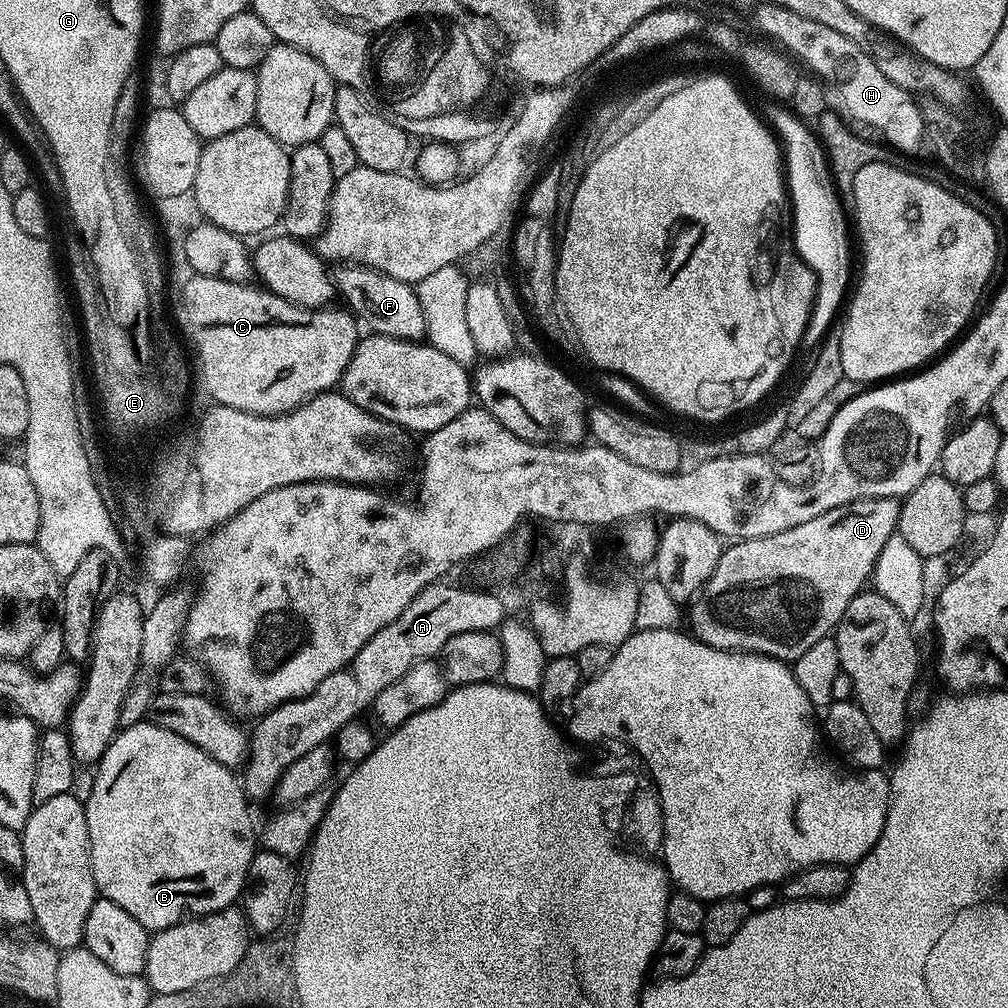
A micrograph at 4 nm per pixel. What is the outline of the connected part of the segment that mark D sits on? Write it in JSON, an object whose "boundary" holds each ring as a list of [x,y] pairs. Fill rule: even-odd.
{"boundary":[[[867,496],[865,500],[855,500],[844,508],[835,508],[826,514],[818,514],[818,518],[810,518],[810,522],[802,522],[802,526],[794,526],[794,530],[782,530],[778,534],[770,534],[762,538],[738,540],[729,543],[721,551],[718,566],[714,566],[714,574],[710,574],[708,581],[700,587],[700,591],[696,593],[691,601],[691,635],[704,644],[709,644],[715,648],[726,648],[733,652],[757,652],[759,656],[769,656],[775,660],[794,662],[802,654],[806,654],[806,650],[810,650],[810,646],[814,646],[814,642],[830,635],[840,619],[843,618],[843,612],[846,610],[847,604],[862,591],[862,587],[865,585],[863,583],[869,581],[883,546],[886,545],[892,534],[897,531],[900,522],[900,506],[901,501],[890,496]]]}

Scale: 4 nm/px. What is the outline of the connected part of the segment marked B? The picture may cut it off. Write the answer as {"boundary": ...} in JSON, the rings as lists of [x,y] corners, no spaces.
{"boundary":[[[141,722],[141,723],[139,723],[139,724],[130,724],[130,725],[127,725],[127,726],[124,726],[124,727],[121,727],[121,728],[120,728],[120,729],[119,729],[119,731],[117,731],[117,734],[116,734],[116,737],[115,737],[115,738],[113,738],[113,740],[112,740],[112,741],[111,741],[111,742],[110,742],[110,746],[109,746],[109,747],[108,747],[108,749],[107,749],[107,750],[105,750],[105,752],[104,752],[104,756],[103,756],[103,757],[102,757],[102,759],[101,759],[101,760],[100,760],[100,761],[99,761],[99,762],[98,762],[98,767],[97,767],[97,768],[96,768],[96,769],[95,769],[95,771],[96,771],[96,770],[97,770],[97,772],[96,772],[96,777],[94,777],[94,778],[93,778],[93,780],[92,780],[92,793],[90,793],[90,794],[89,794],[89,796],[88,796],[88,800],[87,800],[87,796],[86,796],[86,803],[85,803],[85,804],[84,804],[84,813],[85,813],[85,814],[86,814],[86,826],[87,826],[87,827],[88,827],[88,849],[89,849],[89,850],[90,850],[90,866],[91,866],[91,867],[92,867],[92,873],[93,873],[93,874],[94,874],[94,882],[95,882],[95,883],[96,883],[96,891],[97,891],[97,893],[99,893],[99,895],[100,895],[100,896],[101,896],[101,897],[103,897],[103,899],[106,899],[106,900],[109,900],[109,901],[110,901],[110,902],[114,902],[114,906],[122,906],[122,910],[126,910],[126,914],[130,914],[130,918],[138,918],[138,922],[139,922],[139,923],[140,923],[140,925],[142,925],[142,926],[143,926],[143,928],[147,928],[147,929],[148,929],[148,931],[149,931],[149,933],[152,933],[152,934],[155,934],[155,933],[158,933],[158,932],[161,932],[161,930],[162,930],[162,929],[163,929],[163,928],[169,928],[169,927],[170,927],[170,926],[174,926],[174,925],[175,925],[175,924],[176,924],[176,923],[177,923],[177,922],[178,922],[178,921],[179,921],[179,920],[183,920],[183,919],[185,919],[185,918],[191,918],[191,917],[193,917],[193,916],[205,916],[205,915],[206,915],[206,914],[210,914],[210,913],[211,913],[211,912],[220,912],[220,911],[222,911],[222,910],[223,910],[223,909],[224,909],[224,908],[231,908],[231,907],[233,907],[233,905],[235,905],[235,904],[236,904],[236,903],[237,903],[237,901],[239,901],[239,900],[240,900],[240,899],[241,899],[241,896],[242,896],[242,893],[243,893],[243,891],[244,891],[244,883],[245,883],[245,882],[246,882],[246,874],[247,874],[247,873],[248,873],[248,871],[249,871],[249,870],[250,870],[250,862],[251,862],[251,861],[252,861],[252,853],[253,853],[253,852],[255,852],[255,851],[257,851],[257,848],[258,848],[258,844],[257,844],[257,841],[256,841],[256,840],[255,840],[255,839],[254,839],[254,832],[253,832],[253,836],[252,836],[252,820],[251,820],[251,818],[250,818],[250,817],[248,817],[248,807],[250,807],[250,801],[249,801],[249,799],[248,799],[248,797],[247,797],[247,796],[245,796],[245,794],[244,794],[244,790],[243,790],[243,787],[242,787],[242,784],[241,784],[241,781],[240,781],[240,780],[239,780],[239,779],[238,779],[238,776],[237,776],[237,773],[236,773],[236,772],[235,772],[235,771],[233,771],[233,769],[230,769],[230,768],[227,768],[227,767],[226,767],[226,766],[222,766],[222,765],[221,765],[221,764],[219,764],[219,763],[218,763],[218,762],[214,762],[214,758],[210,758],[210,754],[206,754],[206,753],[205,753],[205,752],[203,752],[203,751],[202,751],[202,750],[198,750],[198,746],[194,746],[194,742],[186,742],[186,738],[178,738],[178,734],[170,734],[170,730],[162,730],[162,726],[158,726],[158,725],[157,725],[157,724],[153,724],[153,723],[151,723],[151,722]]]}

